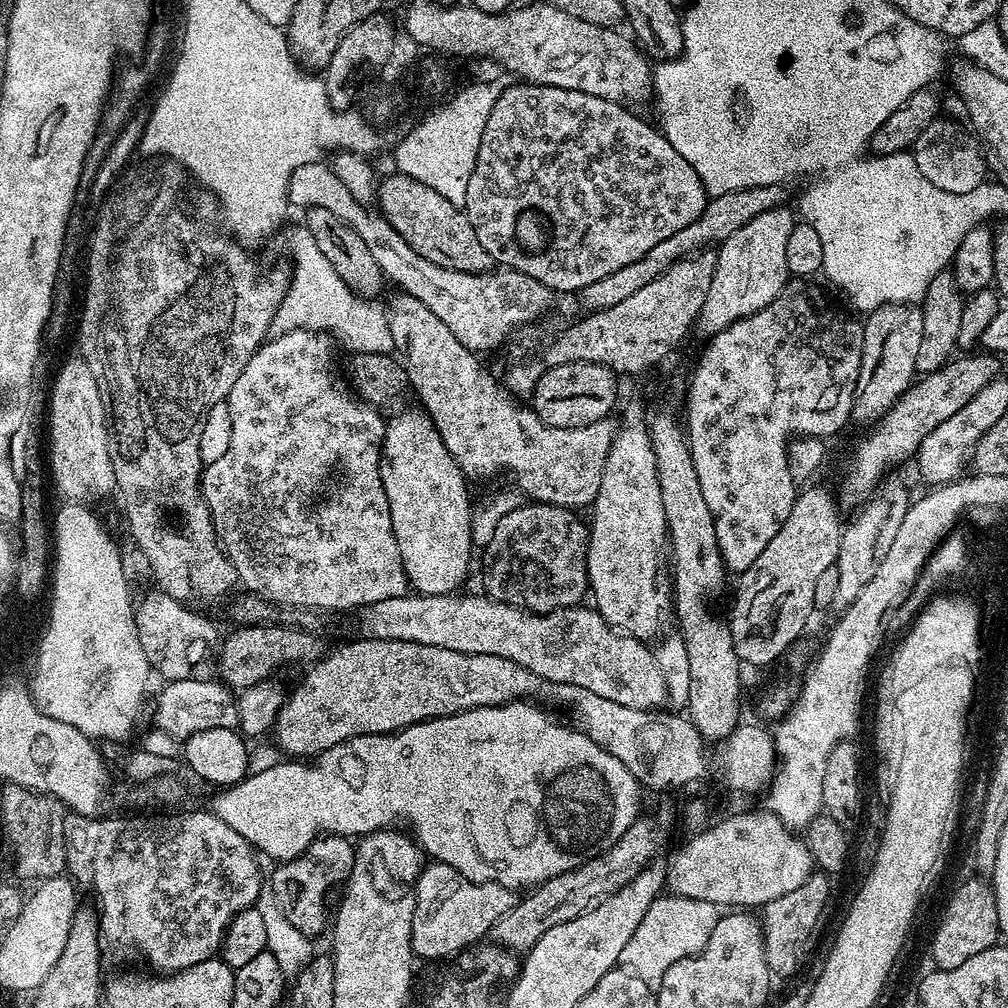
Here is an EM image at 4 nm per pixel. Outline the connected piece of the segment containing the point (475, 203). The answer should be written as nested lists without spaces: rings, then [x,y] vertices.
[[[516,82],[513,88],[508,88],[499,93],[496,105],[490,110],[488,121],[485,124],[484,133],[481,136],[480,152],[477,154],[476,166],[468,186],[466,213],[469,222],[473,224],[481,244],[487,252],[494,248],[494,216],[496,216],[496,202],[498,210],[504,206],[504,216],[512,216],[512,238],[504,244],[504,250],[497,254],[495,259],[500,262],[508,262],[515,271],[525,272],[535,280],[541,280],[548,288],[560,292],[572,292],[590,286],[598,282],[598,278],[606,278],[606,274],[614,274],[614,270],[622,270],[622,266],[630,266],[650,246],[658,246],[662,238],[670,238],[670,234],[678,234],[682,226],[690,226],[702,214],[702,210],[708,205],[710,193],[705,187],[704,181],[696,172],[690,162],[674,150],[674,146],[664,135],[663,131],[651,128],[644,120],[639,120],[632,112],[624,109],[623,103],[615,100],[607,100],[604,96],[595,96],[593,92],[583,92],[578,88],[559,88],[552,85],[540,85],[535,82]]]

